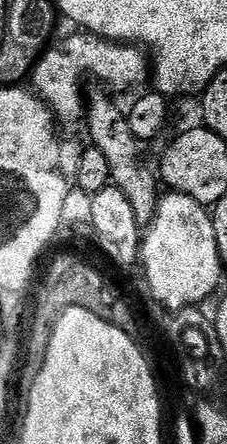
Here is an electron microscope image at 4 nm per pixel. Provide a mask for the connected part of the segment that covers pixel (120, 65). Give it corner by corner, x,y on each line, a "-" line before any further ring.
77,31
74,37
59,41
42,53
41,60
33,66
31,74
31,82
33,81
34,85
32,88
36,96
49,106
58,122
62,121
65,125
82,124
86,116
87,102
86,94
81,94
81,84
84,83
85,76
98,77
103,83
102,86
110,85
113,89
140,90
140,85
148,77
150,80
151,61
144,48
111,41
108,37
99,37
88,31

